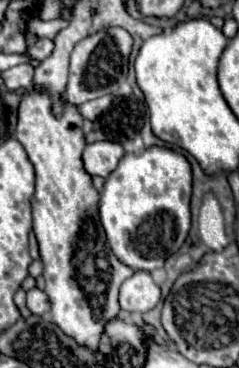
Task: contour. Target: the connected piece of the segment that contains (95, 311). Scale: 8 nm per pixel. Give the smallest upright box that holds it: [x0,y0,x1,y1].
[16,93,134,351]

